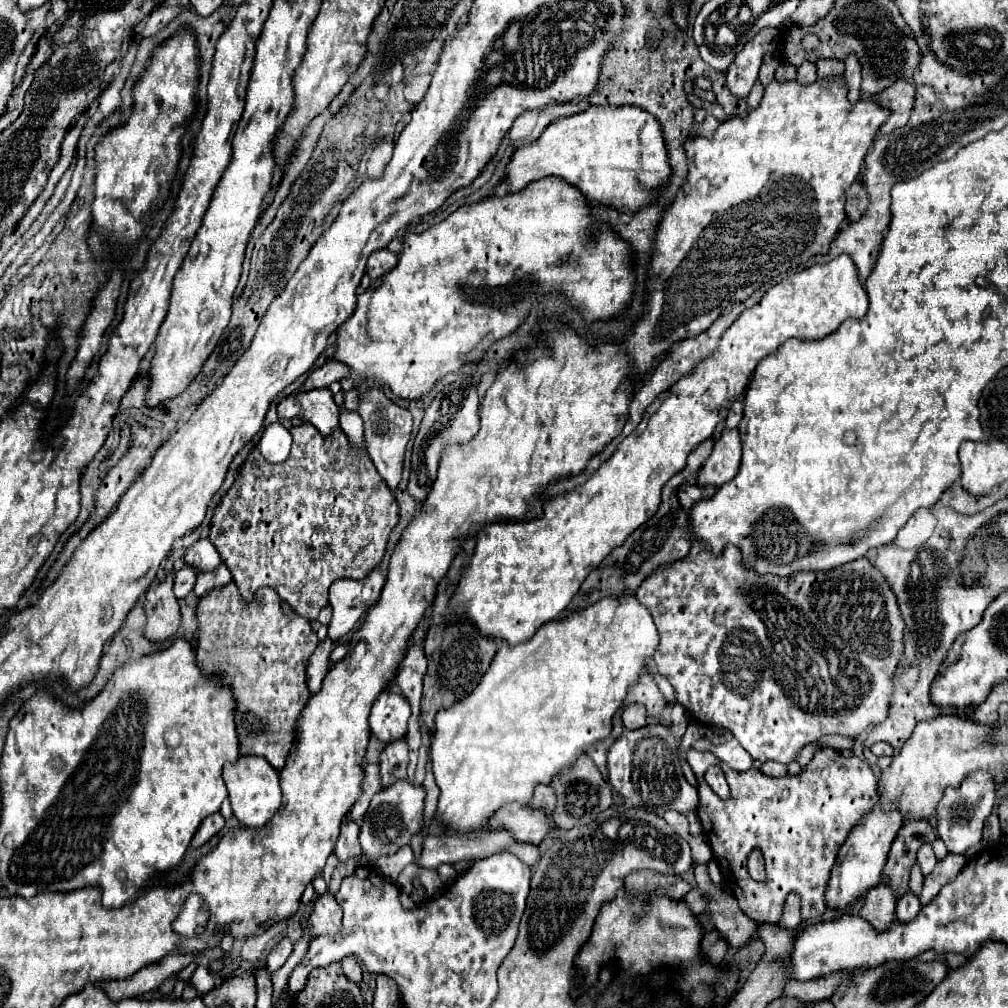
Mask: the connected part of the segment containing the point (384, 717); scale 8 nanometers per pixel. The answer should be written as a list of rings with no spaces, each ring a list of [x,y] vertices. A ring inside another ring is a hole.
[[[384,690],[370,712],[370,728],[382,742],[394,742],[404,738],[406,724],[410,718],[410,704],[402,694],[394,694]]]

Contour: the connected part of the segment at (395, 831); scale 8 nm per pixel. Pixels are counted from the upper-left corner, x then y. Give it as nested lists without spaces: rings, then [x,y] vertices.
[[[400,780],[372,798],[370,808],[364,816],[364,824],[360,828],[362,850],[372,862],[376,862],[384,854],[394,854],[400,846],[410,842],[412,834],[418,834],[424,828],[424,798],[424,786],[412,784],[408,780]]]

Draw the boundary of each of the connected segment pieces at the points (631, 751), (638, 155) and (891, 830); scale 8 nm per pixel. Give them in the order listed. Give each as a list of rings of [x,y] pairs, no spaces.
[[[672,712],[672,726],[648,724],[640,730],[624,732],[608,750],[608,780],[614,790],[636,808],[650,808],[662,816],[668,810],[688,814],[698,806],[698,790],[690,786],[682,774],[676,740],[684,736],[688,726],[684,712]]]
[[[590,106],[586,112],[560,118],[536,142],[516,150],[506,172],[510,192],[546,176],[572,182],[582,194],[592,194],[590,202],[612,204],[624,214],[634,214],[656,200],[658,188],[670,176],[662,128],[652,114],[636,106]]]
[[[874,804],[874,808],[860,818],[860,824],[852,828],[852,832],[848,834],[848,840],[842,844],[836,864],[832,868],[832,878],[826,890],[826,904],[830,910],[832,908],[846,910],[860,894],[880,884],[880,872],[884,870],[888,848],[892,846],[892,840],[904,822],[906,820],[900,820],[900,812],[896,812],[896,808],[892,808],[892,812],[884,812],[880,804]]]

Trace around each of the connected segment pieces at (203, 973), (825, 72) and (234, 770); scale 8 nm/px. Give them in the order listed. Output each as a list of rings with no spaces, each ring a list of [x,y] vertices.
[[[198,966],[190,978],[190,982],[194,984],[198,996],[204,996],[206,992],[210,992],[214,988],[214,976],[208,972],[206,966]]]
[[[816,60],[818,66],[818,78],[830,78],[830,76],[842,76],[844,64],[840,60]]]
[[[240,756],[234,764],[226,764],[222,770],[222,778],[228,788],[228,796],[232,802],[234,816],[246,828],[264,826],[282,804],[282,790],[278,772],[260,756]]]

